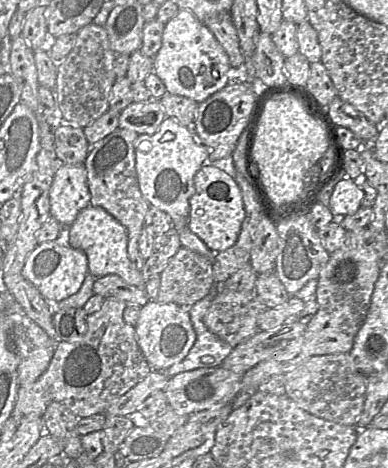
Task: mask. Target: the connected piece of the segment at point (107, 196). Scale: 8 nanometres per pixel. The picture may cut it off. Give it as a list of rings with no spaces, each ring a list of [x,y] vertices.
[[[117,128],[99,142],[89,144],[84,166],[91,194],[90,205],[103,208],[125,227],[128,235],[129,259],[141,271],[144,260],[138,250],[138,240],[150,204],[140,191],[135,167],[134,144],[138,136],[135,131]]]

